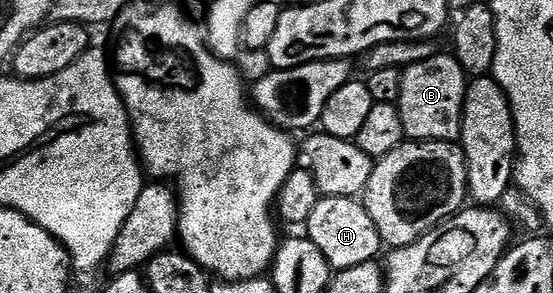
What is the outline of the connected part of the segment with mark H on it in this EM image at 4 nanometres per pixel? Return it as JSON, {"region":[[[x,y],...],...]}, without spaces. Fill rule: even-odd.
{"region":[[[331,195],[319,198],[316,209],[312,209],[312,217],[308,217],[308,221],[304,224],[304,231],[316,245],[316,249],[320,249],[320,253],[324,253],[328,265],[334,271],[352,269],[352,265],[364,265],[364,261],[378,259],[380,255],[378,250],[383,250],[384,247],[380,233],[376,229],[376,221],[372,221],[372,217],[368,217],[366,206],[357,198],[345,199]]]}

